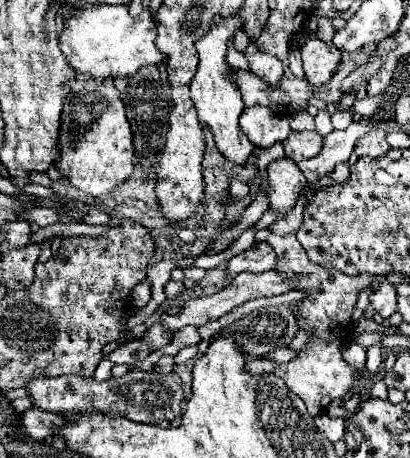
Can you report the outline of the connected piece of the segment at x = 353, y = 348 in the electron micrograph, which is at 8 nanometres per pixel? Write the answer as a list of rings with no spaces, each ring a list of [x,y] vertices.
[[[351,342],[343,348],[343,358],[353,366],[353,368],[363,368],[365,366],[365,348]]]

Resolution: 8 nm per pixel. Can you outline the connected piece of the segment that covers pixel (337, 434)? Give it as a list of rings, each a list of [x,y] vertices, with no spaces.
[[[319,414],[315,416],[315,424],[317,428],[331,440],[331,442],[337,442],[343,438],[345,434],[345,420],[343,418],[331,418],[327,414]]]

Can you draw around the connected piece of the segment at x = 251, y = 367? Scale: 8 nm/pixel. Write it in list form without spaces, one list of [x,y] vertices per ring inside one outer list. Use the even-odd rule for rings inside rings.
[[[257,358],[247,362],[245,369],[252,375],[258,373],[269,373],[274,369],[275,366],[277,366],[277,364],[277,362],[268,359]]]

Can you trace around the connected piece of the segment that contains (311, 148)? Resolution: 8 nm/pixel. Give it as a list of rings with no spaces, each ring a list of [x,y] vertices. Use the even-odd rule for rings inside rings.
[[[291,132],[281,144],[285,148],[285,156],[289,156],[293,162],[301,162],[321,152],[323,138],[317,132]]]

